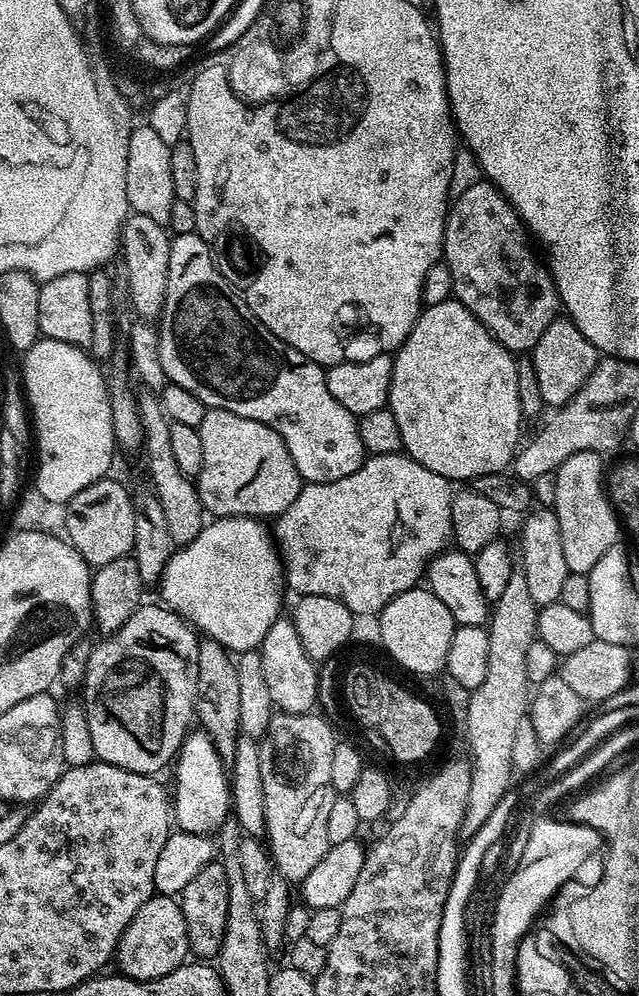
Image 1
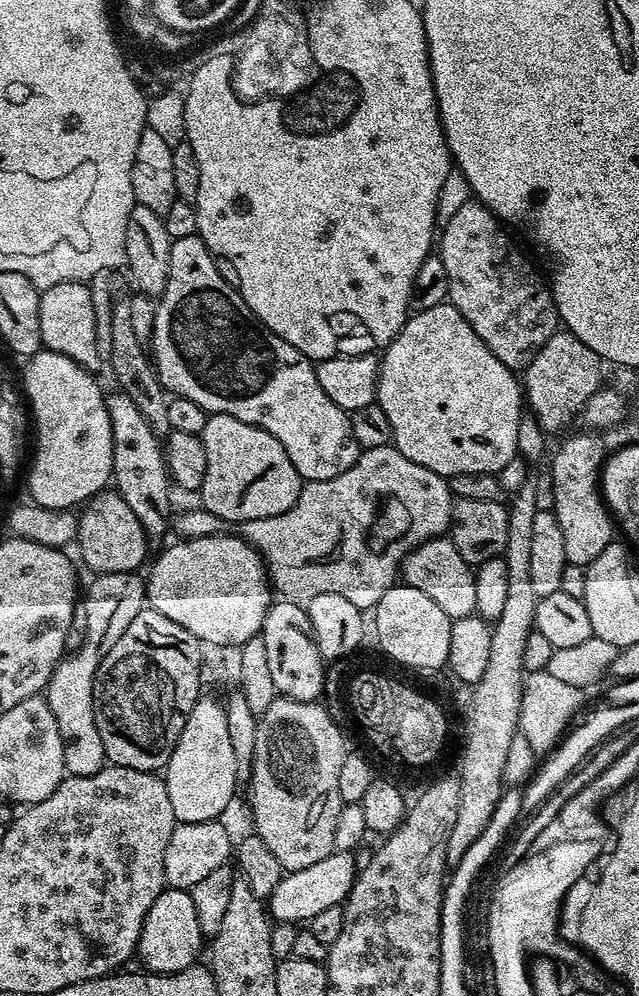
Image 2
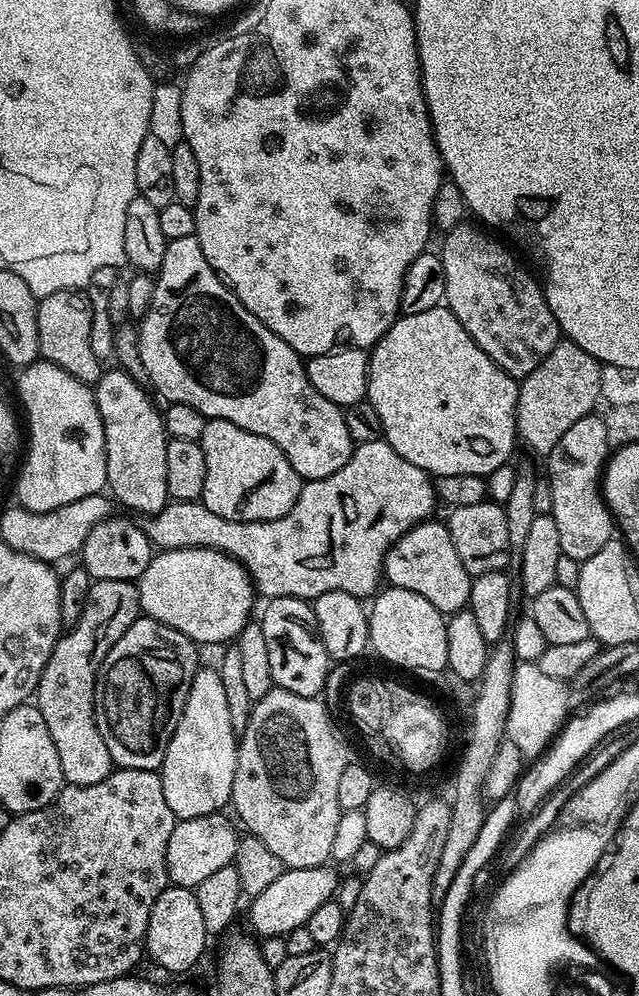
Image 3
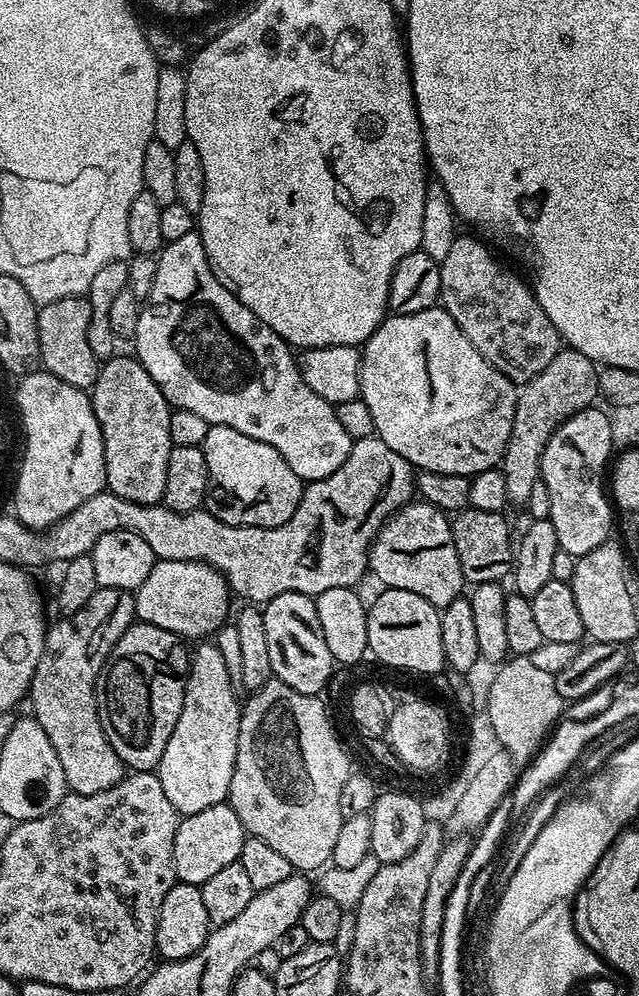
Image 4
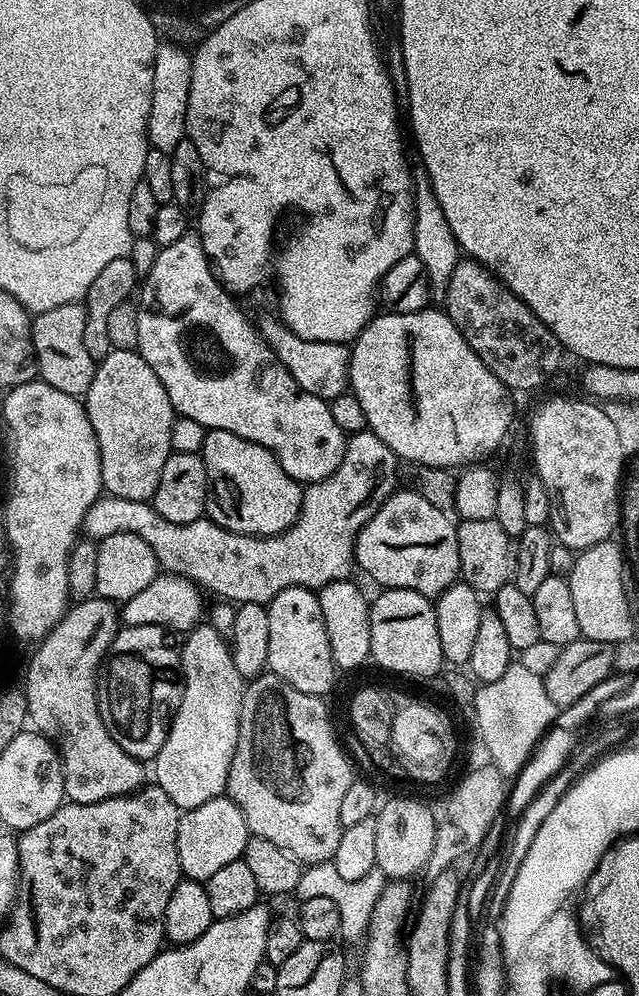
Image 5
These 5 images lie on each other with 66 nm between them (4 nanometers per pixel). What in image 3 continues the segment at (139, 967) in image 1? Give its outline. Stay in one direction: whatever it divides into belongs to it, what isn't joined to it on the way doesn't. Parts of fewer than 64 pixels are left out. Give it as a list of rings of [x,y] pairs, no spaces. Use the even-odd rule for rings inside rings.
[[[175,886],[164,888],[162,894],[158,894],[158,902],[154,902],[150,910],[150,922],[144,939],[150,960],[152,956],[153,962],[168,972],[188,972],[203,958],[208,940],[210,934],[206,930],[195,891]]]

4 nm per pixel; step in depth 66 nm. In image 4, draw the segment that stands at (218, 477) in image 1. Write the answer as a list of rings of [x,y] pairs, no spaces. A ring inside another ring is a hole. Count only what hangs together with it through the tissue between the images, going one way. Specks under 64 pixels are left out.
[[[213,424],[208,429],[203,445],[208,471],[209,490],[206,497],[206,510],[230,526],[262,526],[273,528],[282,526],[294,518],[298,502],[304,493],[305,481],[266,442],[238,434],[225,424]]]

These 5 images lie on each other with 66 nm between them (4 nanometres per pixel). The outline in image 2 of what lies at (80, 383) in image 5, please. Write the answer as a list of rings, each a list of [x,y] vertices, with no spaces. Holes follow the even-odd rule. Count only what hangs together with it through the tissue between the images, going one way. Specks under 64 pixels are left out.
[[[85,281],[58,282],[58,286],[50,286],[41,291],[38,302],[38,330],[41,345],[47,351],[62,354],[78,362],[78,366],[89,370],[96,370],[102,364],[102,358],[96,349],[94,302]]]

